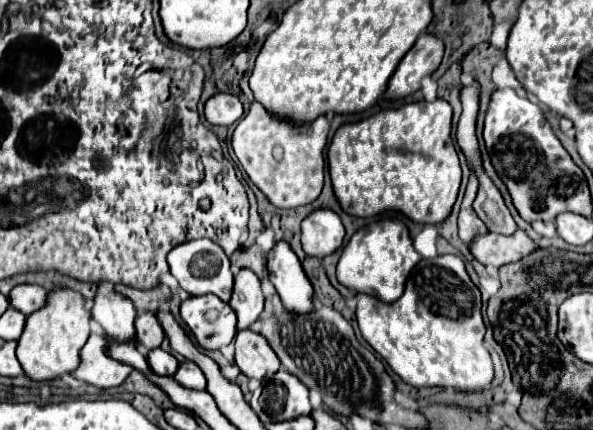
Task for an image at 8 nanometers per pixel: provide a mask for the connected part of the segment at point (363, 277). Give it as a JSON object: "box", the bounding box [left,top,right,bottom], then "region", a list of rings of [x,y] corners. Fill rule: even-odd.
{"box":[338,218,420,304],"region":[[[382,218],[366,230],[358,230],[346,244],[338,262],[338,282],[356,294],[368,294],[376,300],[392,304],[404,292],[410,270],[418,264],[420,254],[414,250],[408,228],[398,218]]]}

